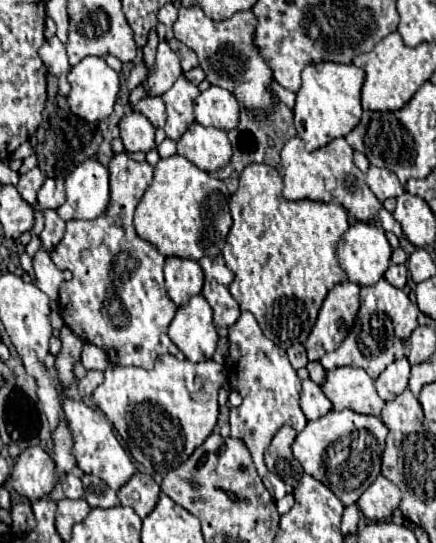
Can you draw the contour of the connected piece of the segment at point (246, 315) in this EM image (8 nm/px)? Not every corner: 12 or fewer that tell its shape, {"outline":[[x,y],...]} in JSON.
{"outline":[[241,311],[229,327],[231,437],[245,441],[275,499],[293,489],[263,453],[297,432],[301,379],[285,349]]}

